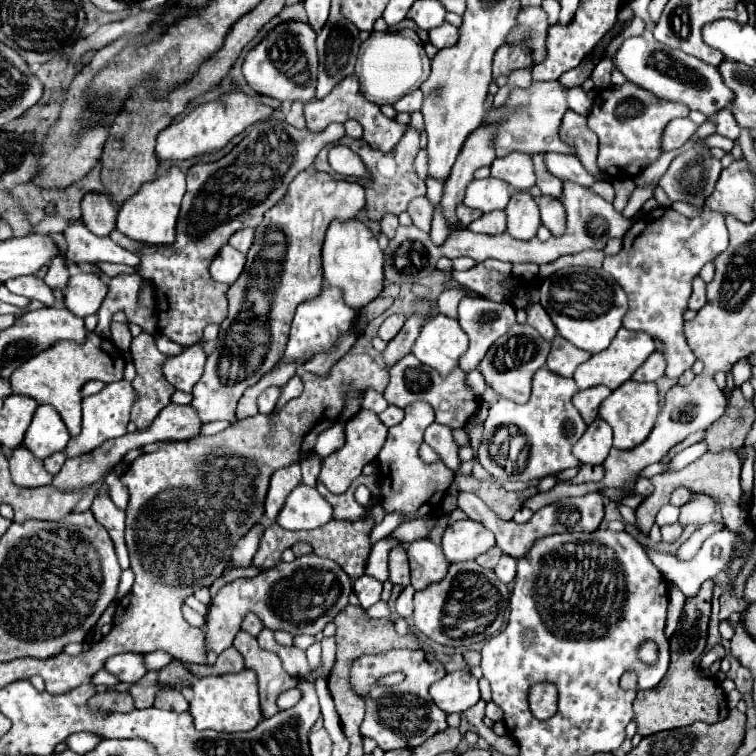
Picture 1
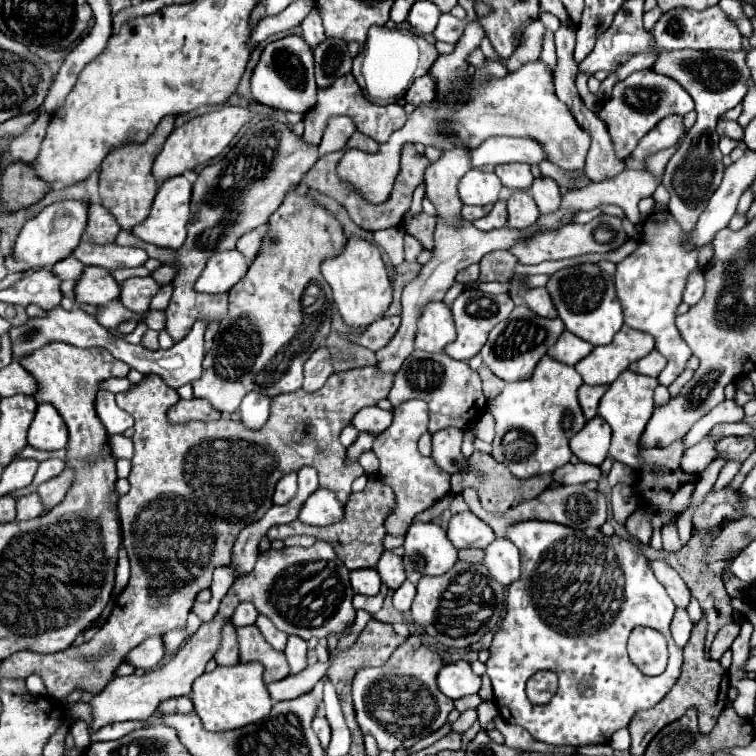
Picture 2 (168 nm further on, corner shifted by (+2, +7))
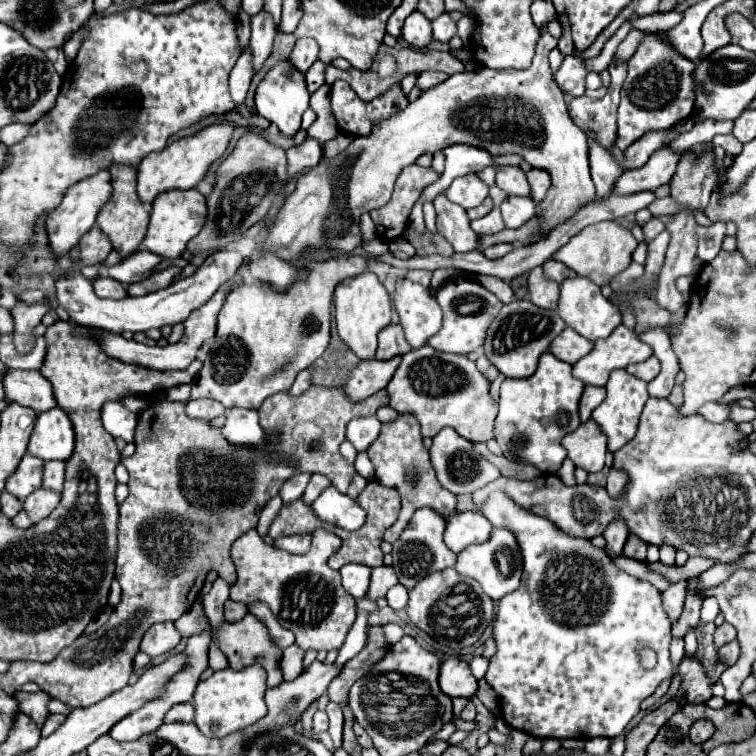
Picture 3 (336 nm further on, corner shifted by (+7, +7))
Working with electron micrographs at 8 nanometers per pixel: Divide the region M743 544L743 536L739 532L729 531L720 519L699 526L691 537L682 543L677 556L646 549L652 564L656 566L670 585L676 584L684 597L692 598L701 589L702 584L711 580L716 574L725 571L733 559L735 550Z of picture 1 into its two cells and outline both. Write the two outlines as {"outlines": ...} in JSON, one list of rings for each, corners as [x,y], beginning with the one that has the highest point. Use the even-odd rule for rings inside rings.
{"outlines":[[[[720,519],[699,526],[699,529],[686,542],[682,543],[677,554],[678,558],[683,560],[692,559],[696,555],[696,552],[700,550],[702,543],[704,543],[707,537],[715,532],[721,531],[722,528],[724,526]]],[[[724,527],[721,531],[707,537],[704,543],[702,543],[700,550],[689,560],[679,559],[678,556],[663,554],[648,548],[646,550],[650,560],[652,560],[652,564],[660,570],[660,573],[665,577],[667,582],[670,585],[676,584],[684,597],[692,598],[696,596],[705,581],[711,580],[716,574],[720,574],[720,572],[728,568],[735,550],[741,544],[743,544],[743,536],[740,536],[739,532],[729,531],[729,529]]]]}

